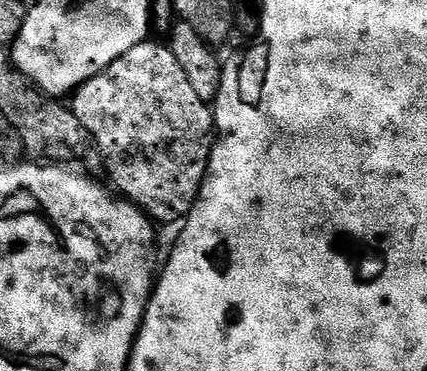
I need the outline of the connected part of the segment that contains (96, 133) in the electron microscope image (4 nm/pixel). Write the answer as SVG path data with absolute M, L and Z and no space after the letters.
M154 41L136 44L136 48L124 52L107 70L101 70L95 78L78 87L72 95L72 109L76 120L80 120L90 134L93 145L98 145L98 154L110 177L109 185L155 223L181 223L200 201L202 181L210 172L210 151L216 141L216 114L196 96L169 45L162 43L161 46Z

